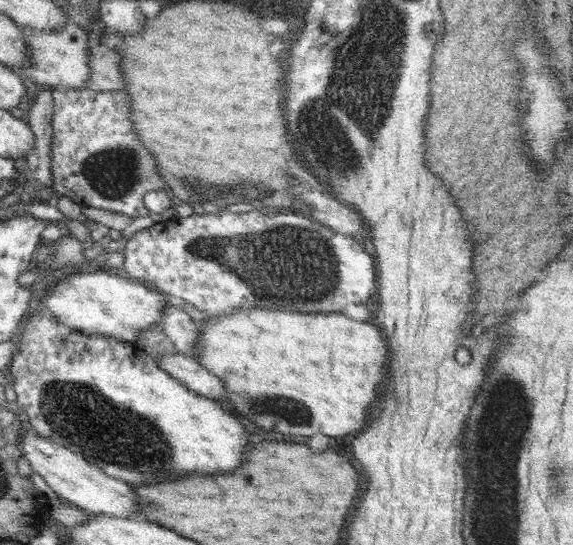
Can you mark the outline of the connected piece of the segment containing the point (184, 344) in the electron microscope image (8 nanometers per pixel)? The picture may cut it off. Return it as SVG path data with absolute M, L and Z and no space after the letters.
M167 304L162 309L160 323L166 335L173 340L177 351L194 357L200 338L200 328L197 328L184 308Z

